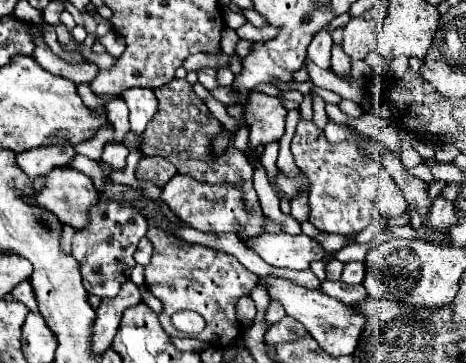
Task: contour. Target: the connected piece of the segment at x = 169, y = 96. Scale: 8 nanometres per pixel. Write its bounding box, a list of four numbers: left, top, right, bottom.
[142,78,264,240]

